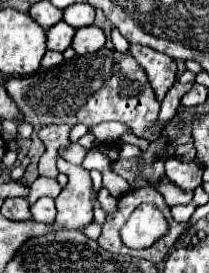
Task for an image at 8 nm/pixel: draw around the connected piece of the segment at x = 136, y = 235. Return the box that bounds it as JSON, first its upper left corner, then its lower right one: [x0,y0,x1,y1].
[120,204,170,249]

